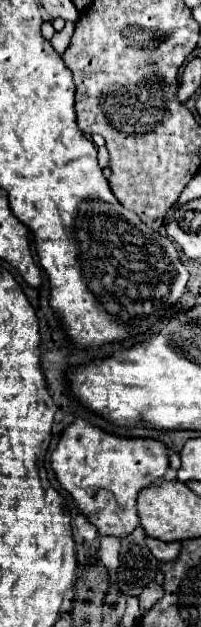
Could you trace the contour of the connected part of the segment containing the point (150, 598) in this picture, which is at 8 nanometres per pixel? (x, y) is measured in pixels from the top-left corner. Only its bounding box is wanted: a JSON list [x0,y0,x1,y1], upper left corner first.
[139,582,163,610]

